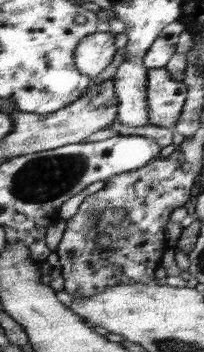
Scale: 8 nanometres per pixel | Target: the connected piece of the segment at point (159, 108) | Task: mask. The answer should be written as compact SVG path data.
M148 68L147 82L151 125L173 132L187 102L188 87L183 81L173 79L165 68Z

